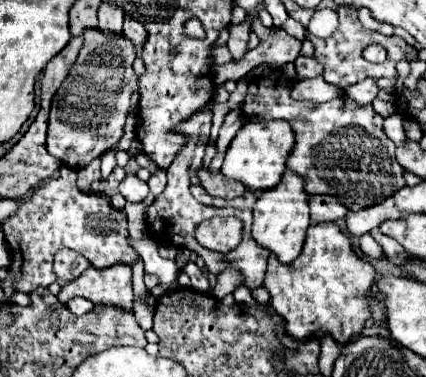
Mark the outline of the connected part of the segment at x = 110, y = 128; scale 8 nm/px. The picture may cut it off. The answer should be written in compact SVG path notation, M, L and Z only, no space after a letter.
M86 29L78 61L52 97L46 149L70 169L82 169L86 163L114 147L124 135L130 95L138 89L138 77L132 71L136 55L134 45L132 53L128 49L118 49L118 45L130 47L130 41L118 41L116 35Z

